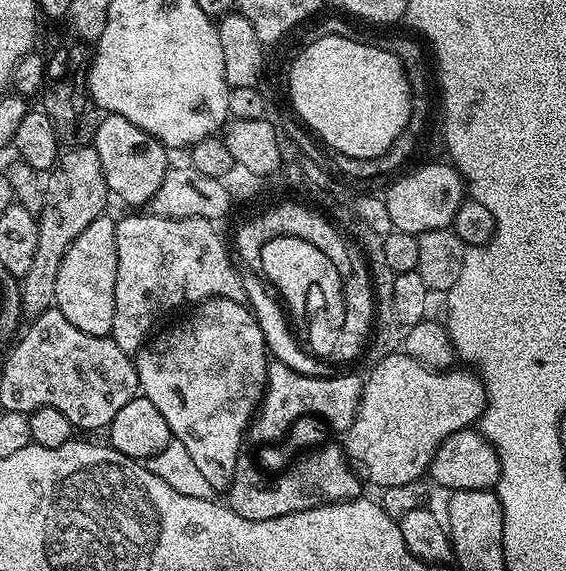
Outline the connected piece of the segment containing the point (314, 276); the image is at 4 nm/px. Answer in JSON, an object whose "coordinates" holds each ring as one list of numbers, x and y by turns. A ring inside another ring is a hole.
{"coordinates":[[278,236,262,248,258,270,285,307,304,306,304,297,307,296,308,289,318,288,324,290,324,302,328,302,328,315,343,318,345,279,338,276,338,268,330,264,326,252,318,252,314,244,306,244,306,240,298,240,294,236]]}

